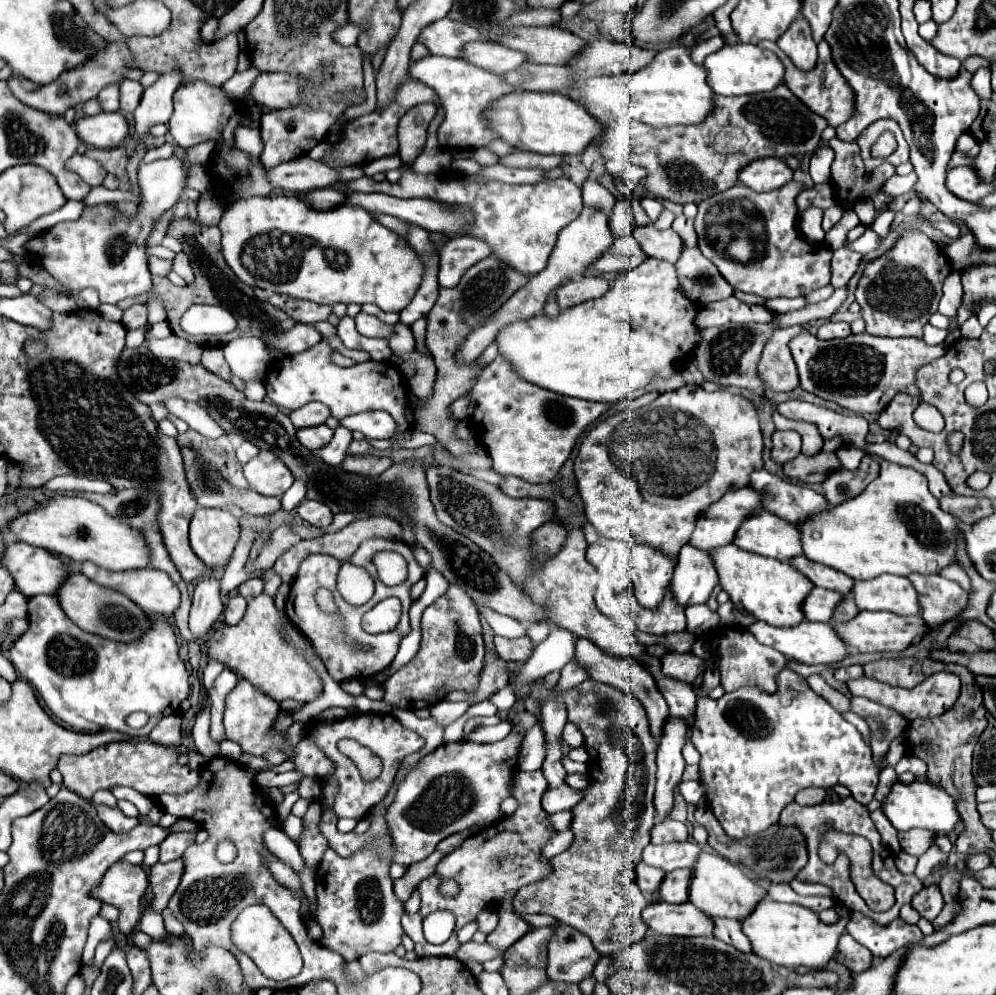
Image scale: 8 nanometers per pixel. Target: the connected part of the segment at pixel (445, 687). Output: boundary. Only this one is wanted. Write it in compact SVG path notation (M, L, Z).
M451 585L441 599L425 609L421 631L423 639L419 653L383 683L383 701L391 709L427 709L451 691L473 693L479 685L479 675L485 665L481 623L475 603L461 587Z

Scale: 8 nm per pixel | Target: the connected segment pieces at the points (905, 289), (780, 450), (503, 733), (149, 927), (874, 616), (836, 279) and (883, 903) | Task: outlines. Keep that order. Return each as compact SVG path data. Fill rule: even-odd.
M907 231L887 255L867 263L857 285L855 297L863 309L867 333L883 337L923 337L923 325L929 315L937 311L943 295L941 285L949 271L949 259L927 235ZM891 311L899 311L899 315Z
M775 431L773 433L773 459L787 463L801 453L801 435L797 431Z
M501 721L495 727L479 727L479 729L471 731L467 735L467 739L475 741L475 743L495 743L495 741L501 741L503 737L507 737L509 733L511 733L511 723Z
M147 909L147 911L143 913L143 917L141 917L141 921L139 921L139 929L141 929L143 933L151 935L153 939L163 939L163 937L167 937L167 931L165 931L165 927L163 927L163 917L161 917L161 913L155 913L155 911L151 911L151 909Z
M861 611L849 623L843 623L843 625L837 625L833 621L829 621L829 623L835 625L839 635L843 637L843 641L849 643L849 647L857 653L877 653L877 651L899 653L899 651L905 651L913 641L923 639L931 631L929 625L919 615L901 617L901 615L891 615L887 611Z
M845 247L833 251L833 263L831 263L833 277L831 277L831 285L833 287L845 287L849 283L849 279L857 273L861 259L863 259L861 253L855 253L855 251L845 249Z
M831 831L825 837L819 851L821 851L819 855L823 861L833 861L841 851L847 853L847 857L851 860L851 879L867 905L873 911L887 911L889 907L893 907L893 903L895 903L893 887L875 877L875 873L871 869L873 851L871 851L871 843L867 843L867 839Z

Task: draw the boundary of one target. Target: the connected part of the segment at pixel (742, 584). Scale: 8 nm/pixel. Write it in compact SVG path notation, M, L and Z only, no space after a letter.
M735 545L711 549L711 557L719 573L719 583L731 595L733 605L737 605L739 609L775 627L795 627L795 623L801 623L805 619L803 601L815 585L805 575L795 571L791 563L761 557Z

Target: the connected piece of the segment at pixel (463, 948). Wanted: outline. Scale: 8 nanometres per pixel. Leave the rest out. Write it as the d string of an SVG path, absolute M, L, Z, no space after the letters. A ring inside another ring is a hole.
M469 941L469 943L465 943L465 945L459 945L459 949L455 951L455 959L459 959L459 961L463 961L463 963L467 963L467 961L479 961L479 963L483 963L483 961L489 961L489 959L493 959L493 957L497 957L499 955L499 951L495 949L495 947L491 947L489 943L483 943L483 945L479 945L479 943L475 943L475 941Z

